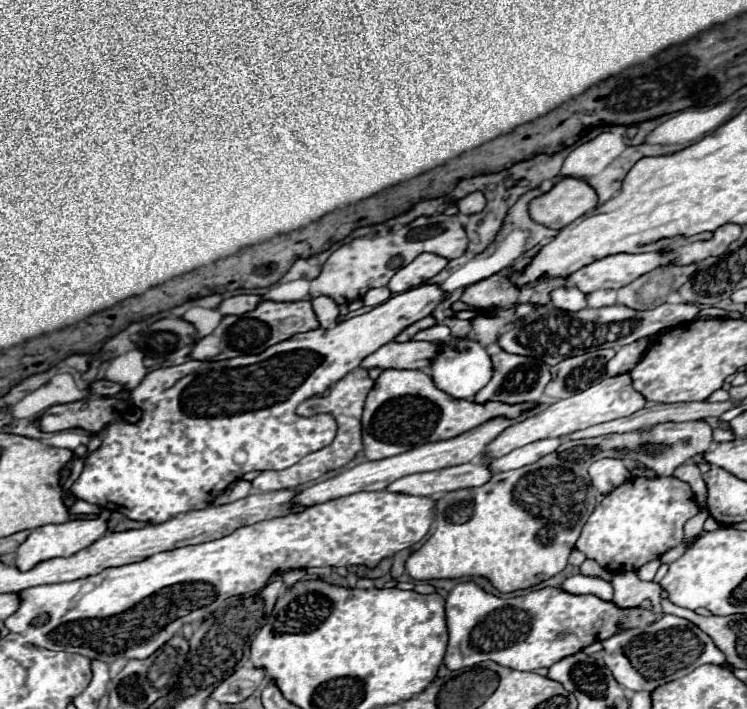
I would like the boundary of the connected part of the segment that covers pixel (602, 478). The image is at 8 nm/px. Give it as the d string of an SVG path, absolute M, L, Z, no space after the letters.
M603 458L591 464L589 468L589 476L593 480L593 486L607 494L611 490L615 490L617 486L621 486L623 482L627 482L631 478L631 472L625 468L625 464L617 458Z

